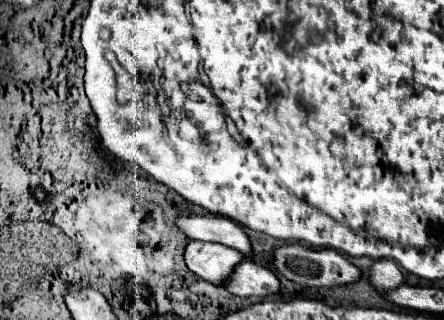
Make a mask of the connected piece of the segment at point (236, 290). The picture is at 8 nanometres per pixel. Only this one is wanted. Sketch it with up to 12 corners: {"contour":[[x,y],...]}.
{"contour":[[251,259],[225,287],[239,297],[281,291],[277,275]]}

